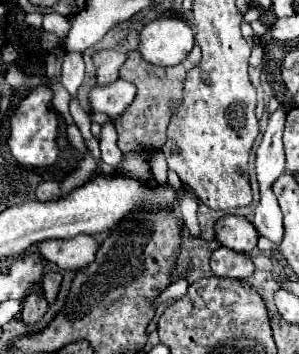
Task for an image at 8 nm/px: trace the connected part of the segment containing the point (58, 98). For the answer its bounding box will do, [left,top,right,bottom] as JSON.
[50,83,74,125]

